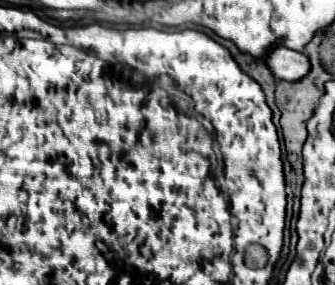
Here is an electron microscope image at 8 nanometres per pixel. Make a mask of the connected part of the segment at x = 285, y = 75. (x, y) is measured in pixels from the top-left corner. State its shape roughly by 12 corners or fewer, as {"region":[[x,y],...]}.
{"region":[[274,49],[268,67],[278,79],[298,81],[312,69],[304,53]]}

